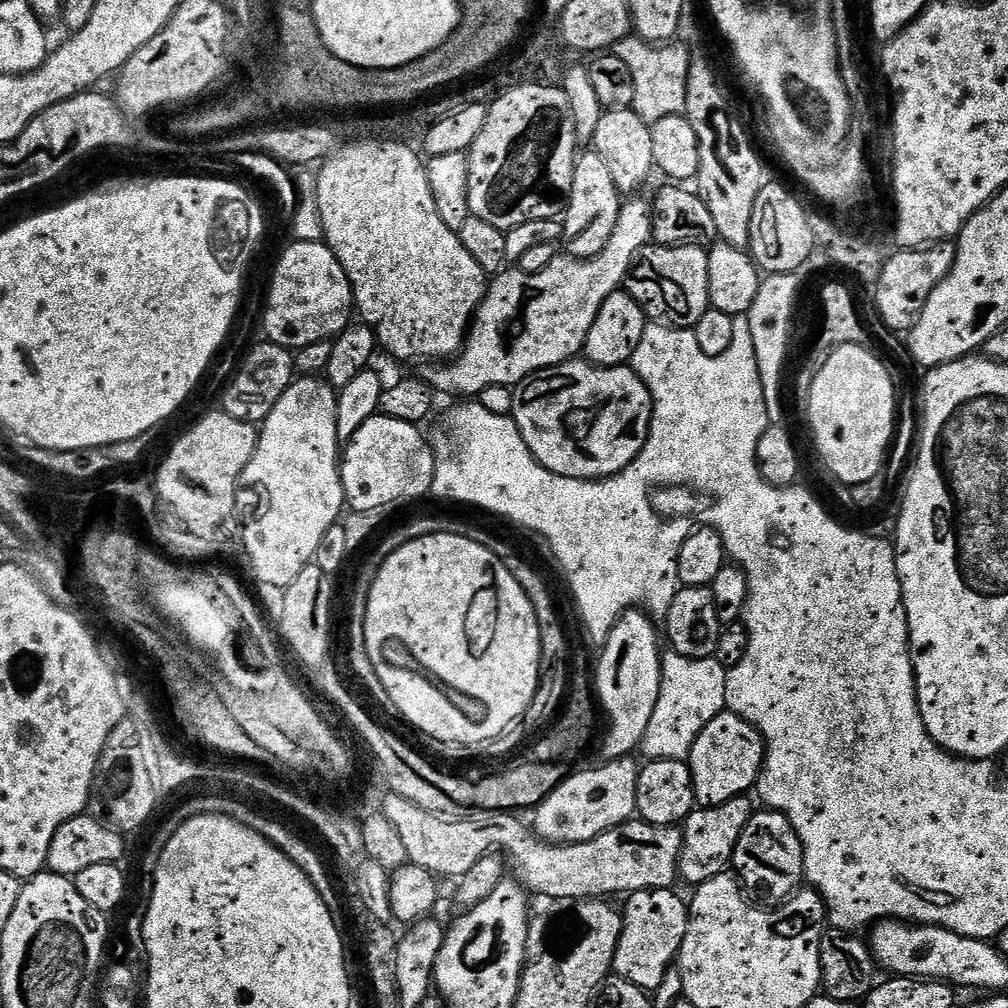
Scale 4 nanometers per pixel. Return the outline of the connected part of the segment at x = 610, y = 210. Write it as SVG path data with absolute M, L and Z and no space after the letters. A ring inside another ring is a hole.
M595 150L581 151L574 166L574 182L568 195L568 203L562 213L564 234L563 251L577 260L585 260L597 256L610 242L610 234L614 234L614 226L620 217L622 194L618 186L614 186L614 178L606 167L606 162Z

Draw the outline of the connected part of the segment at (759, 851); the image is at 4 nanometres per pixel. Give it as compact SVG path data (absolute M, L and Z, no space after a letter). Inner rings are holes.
M753 811L750 822L746 822L746 830L742 830L742 838L738 838L738 846L734 846L730 868L749 901L760 906L783 905L804 880L802 842L782 813Z

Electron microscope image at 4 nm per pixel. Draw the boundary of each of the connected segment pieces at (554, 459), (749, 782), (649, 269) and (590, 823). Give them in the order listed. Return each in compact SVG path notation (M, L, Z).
M573 358L563 360L552 368L544 368L531 377L519 390L513 391L511 415L516 421L530 454L534 454L536 461L542 466L546 466L546 470L575 480L603 480L606 476L617 476L622 470L626 470L626 466L630 466L634 462L634 458L644 449L644 443L648 440L648 431L652 425L652 395L646 382L642 382L642 378L638 378L638 374L631 366L619 364L613 368L603 368L597 364L589 364L583 358Z
M725 710L714 717L702 734L698 734L686 761L697 805L722 806L722 802L730 802L730 798L751 793L764 768L764 745L759 730L733 712Z
M649 243L632 261L632 269L623 282L649 321L689 330L695 329L698 318L708 312L709 286L708 254L698 244Z
M632 758L609 760L601 763L601 768L588 768L585 772L574 773L573 776L571 773L567 778L561 780L560 785L534 809L534 815L536 815L534 831L537 837L553 844L581 844L587 840L595 840L606 830L633 819L637 815L636 791L640 777L640 768L634 761L635 759Z

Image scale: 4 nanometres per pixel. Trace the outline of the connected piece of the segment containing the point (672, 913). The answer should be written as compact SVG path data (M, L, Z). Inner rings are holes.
M651 888L650 890L633 892L627 897L628 905L623 905L624 925L612 967L615 975L621 976L639 988L655 990L660 987L666 970L679 957L682 938L686 934L686 926L688 925L689 905L686 903L685 897L683 900L682 897L675 896L674 893L675 891L672 888Z

